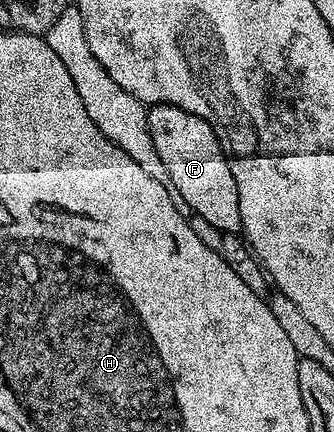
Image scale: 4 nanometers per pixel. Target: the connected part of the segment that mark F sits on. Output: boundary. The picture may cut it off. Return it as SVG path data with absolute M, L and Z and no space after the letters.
M156 103L147 110L146 128L152 145L156 145L157 156L168 171L173 194L184 207L186 202L185 210L195 211L208 226L218 231L241 232L236 177L232 177L232 169L224 157L224 149L220 149L212 125L208 125L204 117L196 117L196 113L188 113L176 105Z

